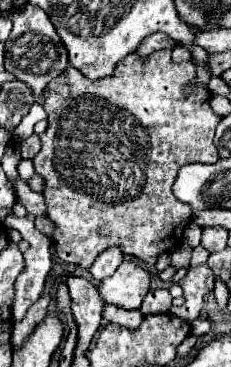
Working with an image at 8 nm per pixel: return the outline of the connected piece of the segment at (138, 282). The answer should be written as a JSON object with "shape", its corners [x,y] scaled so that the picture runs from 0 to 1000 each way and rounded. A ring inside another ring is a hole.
{"shape":[[[537,708],[511,736],[433,768],[433,801],[468,828],[528,839],[606,839],[623,807],[649,790],[658,747],[589,708]]]}

